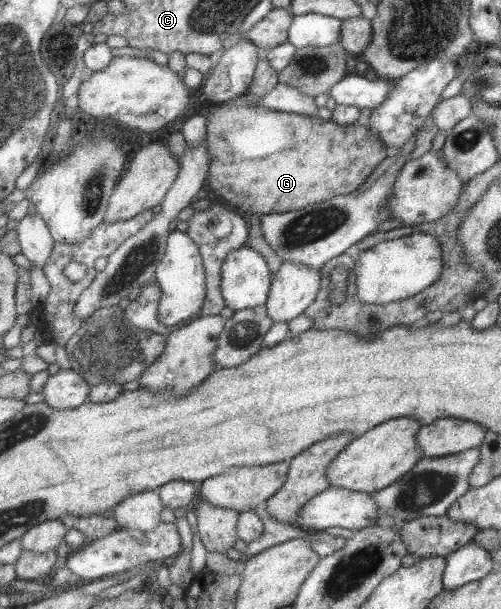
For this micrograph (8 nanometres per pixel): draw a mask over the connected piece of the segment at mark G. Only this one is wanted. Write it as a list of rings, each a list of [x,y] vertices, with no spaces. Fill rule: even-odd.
[[[217,105],[216,110],[206,116],[204,140],[209,157],[206,185],[242,215],[294,211],[337,195],[351,194],[390,154],[387,147],[368,132],[366,124],[356,121],[349,126],[339,126],[317,115],[272,111],[262,105]]]

